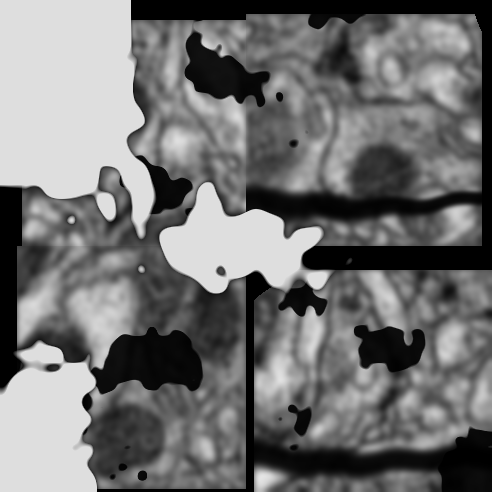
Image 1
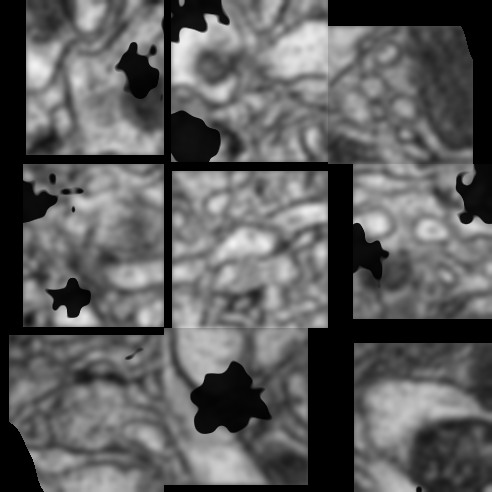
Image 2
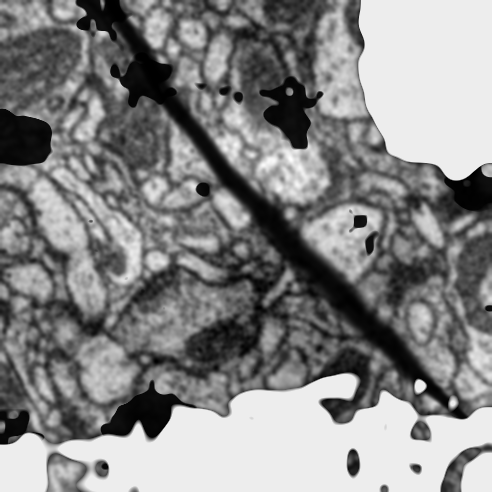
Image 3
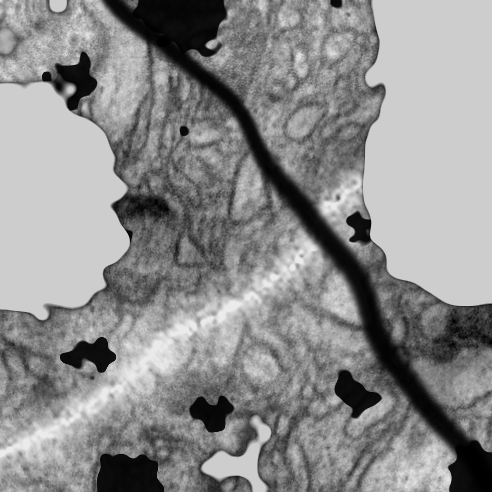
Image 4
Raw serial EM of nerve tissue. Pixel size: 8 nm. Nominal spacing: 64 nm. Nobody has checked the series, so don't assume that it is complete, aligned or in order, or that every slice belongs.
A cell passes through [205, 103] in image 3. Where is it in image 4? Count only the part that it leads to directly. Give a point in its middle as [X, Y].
[329, 131]

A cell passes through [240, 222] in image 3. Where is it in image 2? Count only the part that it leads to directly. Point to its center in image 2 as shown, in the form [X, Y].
[311, 215]

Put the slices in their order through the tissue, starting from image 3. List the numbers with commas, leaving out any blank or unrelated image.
3, 4, 2, 1

